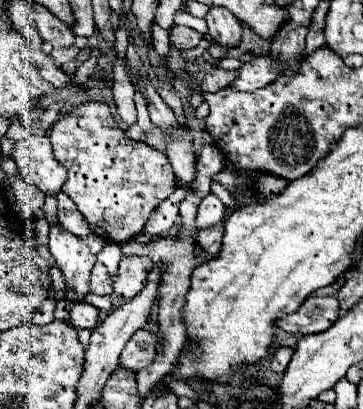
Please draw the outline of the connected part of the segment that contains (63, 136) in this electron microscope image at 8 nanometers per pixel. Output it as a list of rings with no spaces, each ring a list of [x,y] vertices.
[[[88,100],[62,114],[50,130],[50,142],[54,148],[54,158],[68,170],[68,178],[62,190],[74,200],[92,232],[98,234],[104,242],[124,244],[134,240],[138,234],[142,234],[148,218],[160,206],[160,202],[164,202],[176,188],[176,176],[166,154],[150,148],[144,142],[130,140],[114,110],[106,102]]]

